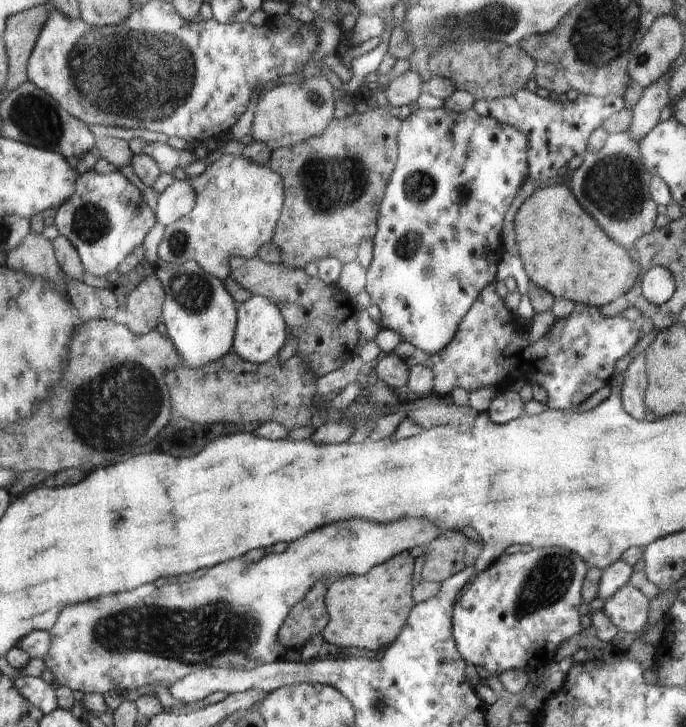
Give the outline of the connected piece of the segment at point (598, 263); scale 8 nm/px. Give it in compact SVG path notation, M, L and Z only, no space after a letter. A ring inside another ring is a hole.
M563 181L536 189L515 215L515 243L518 244L519 257L532 284L552 292L556 298L568 298L573 303L600 308L631 290L640 280L640 268L628 258L622 245L606 236L606 232L578 202L575 193Z

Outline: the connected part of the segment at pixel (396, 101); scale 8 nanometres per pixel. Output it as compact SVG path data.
M409 70L392 82L384 82L381 87L385 91L389 106L406 106L416 101L423 90L423 81L418 72Z

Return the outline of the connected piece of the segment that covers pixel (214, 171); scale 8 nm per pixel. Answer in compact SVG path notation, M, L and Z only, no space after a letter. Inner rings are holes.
M220 153L211 158L202 174L188 180L196 194L196 206L187 215L181 216L165 228L158 247L158 256L164 262L178 265L196 260L198 264L204 264L204 268L208 268L208 272L212 272L212 275L219 277L220 280L226 280L230 276L232 257L251 259L258 254L256 252L258 246L270 242L284 204L282 178L268 166L258 165L243 155Z

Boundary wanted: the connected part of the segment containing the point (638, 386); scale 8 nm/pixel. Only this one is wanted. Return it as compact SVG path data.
M644 352L636 356L624 374L626 383L621 389L622 405L636 420L644 420L646 414L647 369Z

